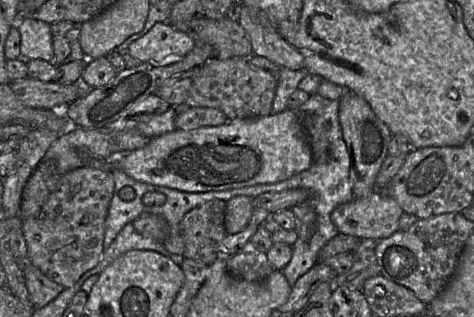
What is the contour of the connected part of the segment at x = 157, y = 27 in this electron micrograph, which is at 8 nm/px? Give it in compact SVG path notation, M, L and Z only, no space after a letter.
M158 22L127 48L142 63L180 60L196 46L196 41L169 22Z

